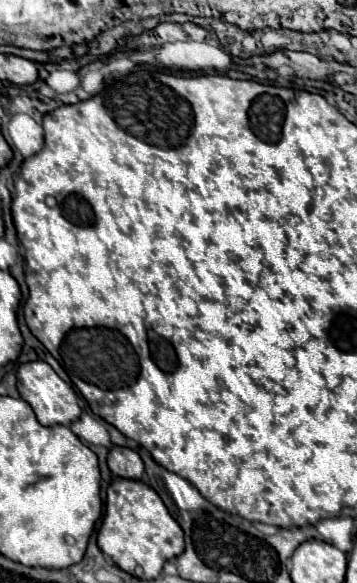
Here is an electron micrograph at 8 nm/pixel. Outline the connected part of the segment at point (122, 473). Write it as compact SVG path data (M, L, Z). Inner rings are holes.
M114 446L110 448L108 454L108 468L120 476L120 478L128 478L128 480L140 480L144 474L144 462L140 460L140 456L130 450L130 448L120 448Z

